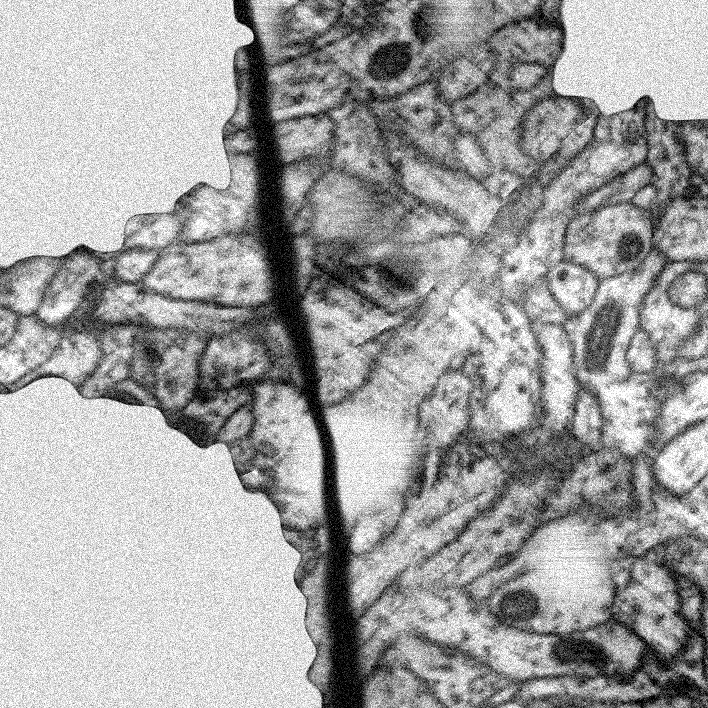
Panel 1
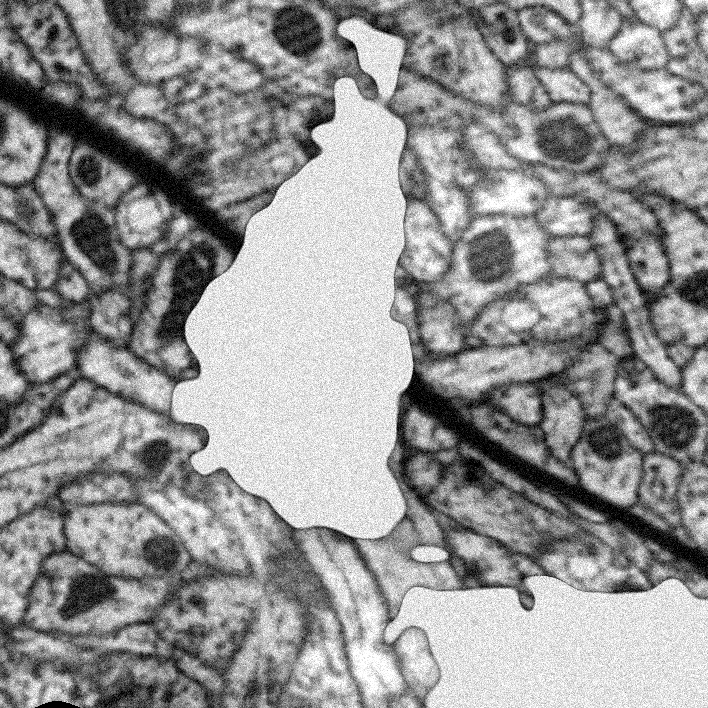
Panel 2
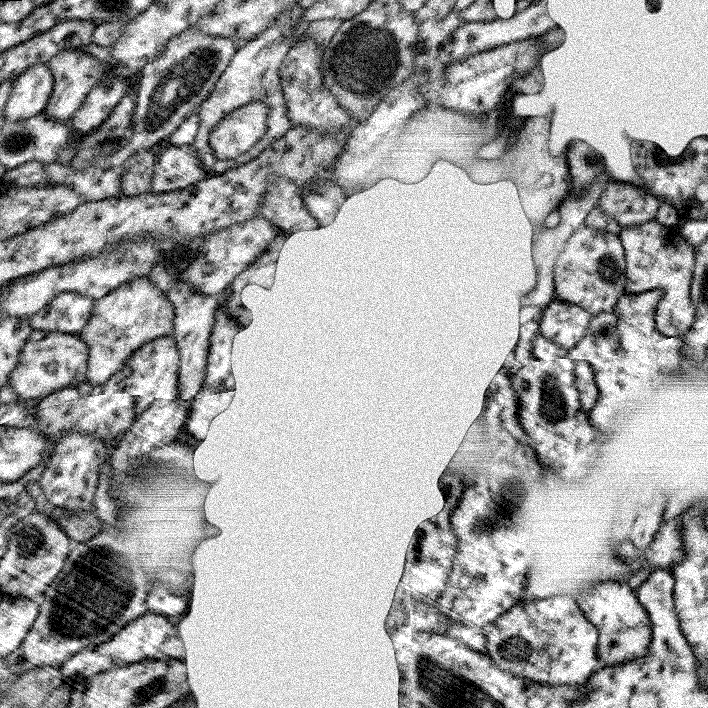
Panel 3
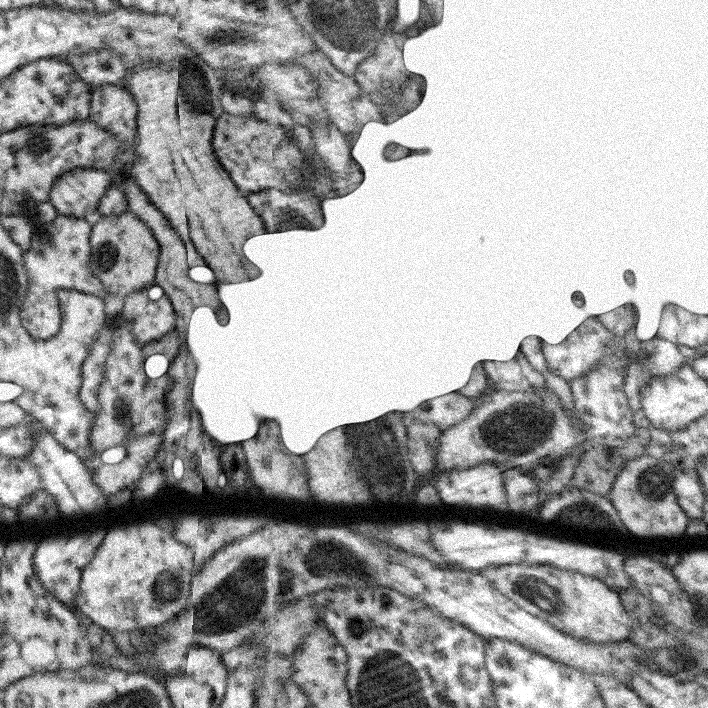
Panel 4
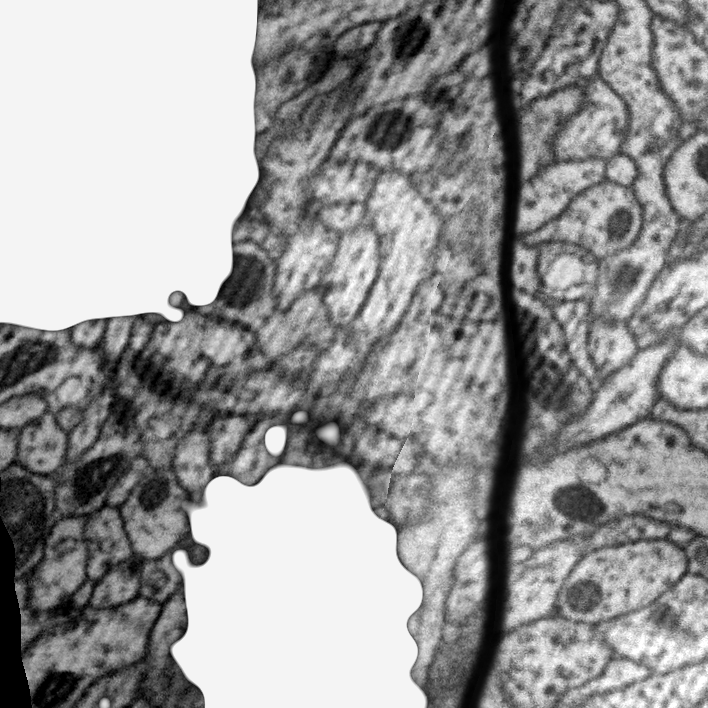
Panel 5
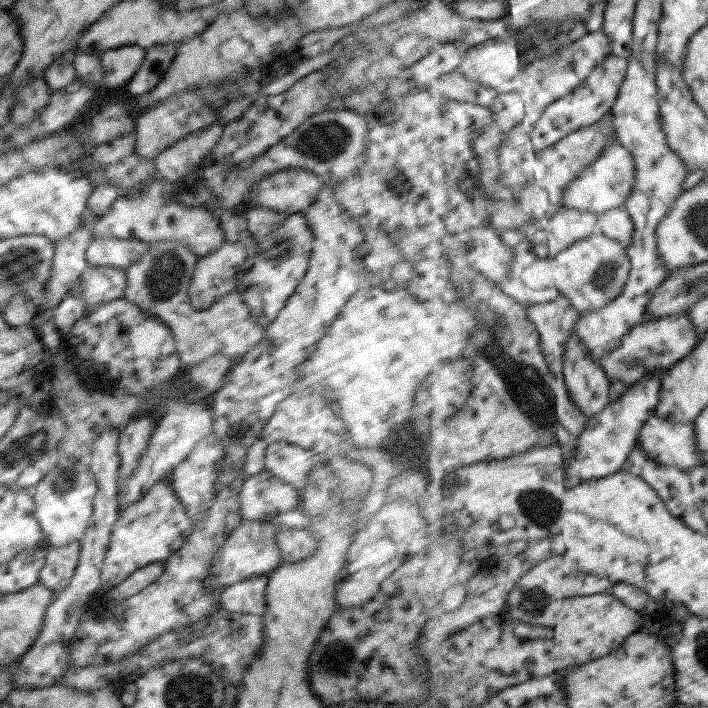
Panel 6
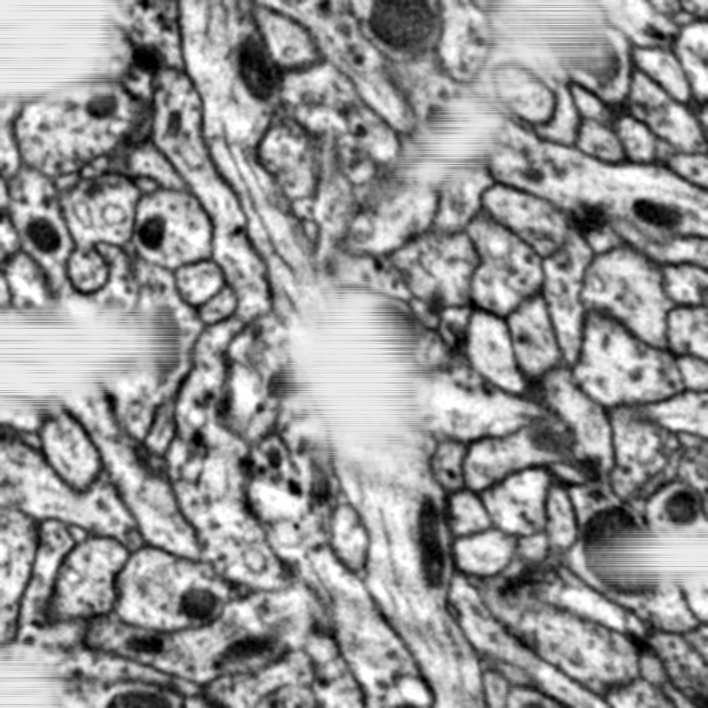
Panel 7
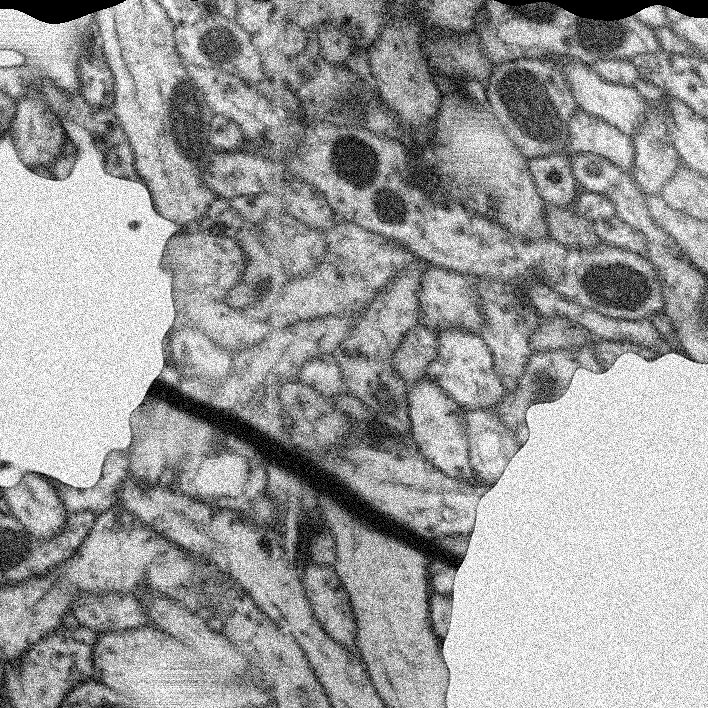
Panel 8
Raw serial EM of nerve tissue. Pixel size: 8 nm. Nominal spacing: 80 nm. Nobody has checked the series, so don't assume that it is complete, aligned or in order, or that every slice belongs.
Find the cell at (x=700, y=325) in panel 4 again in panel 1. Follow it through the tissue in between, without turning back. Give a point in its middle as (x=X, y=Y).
(x=136, y=223)

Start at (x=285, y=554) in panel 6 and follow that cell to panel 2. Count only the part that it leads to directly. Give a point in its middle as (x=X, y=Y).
(x=425, y=473)

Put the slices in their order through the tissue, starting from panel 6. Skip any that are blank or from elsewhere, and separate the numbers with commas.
6, 5, 2, 8, 1, 7, 3, 4

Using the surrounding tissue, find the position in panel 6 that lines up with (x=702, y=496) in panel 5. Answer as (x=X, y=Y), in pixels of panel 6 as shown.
(x=658, y=555)

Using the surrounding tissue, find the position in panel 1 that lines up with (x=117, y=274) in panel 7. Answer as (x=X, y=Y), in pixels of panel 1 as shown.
(x=658, y=289)

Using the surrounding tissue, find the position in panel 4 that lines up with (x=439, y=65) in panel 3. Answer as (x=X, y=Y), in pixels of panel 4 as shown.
(x=265, y=16)

